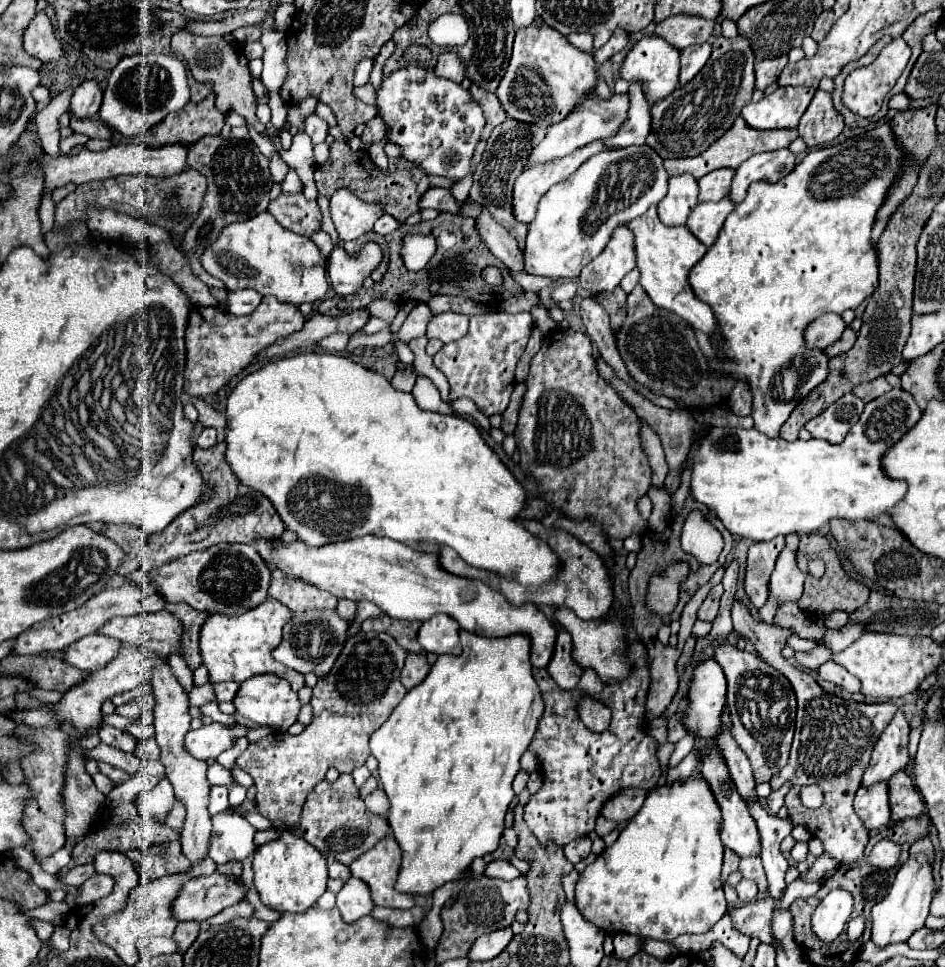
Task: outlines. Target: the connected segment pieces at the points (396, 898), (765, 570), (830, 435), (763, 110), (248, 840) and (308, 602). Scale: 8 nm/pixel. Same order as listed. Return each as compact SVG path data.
M387 835L373 849L357 857L349 865L351 877L357 877L367 883L371 899L377 907L391 909L411 909L415 899L411 895L395 891L395 881L401 865L401 849L397 841Z
M775 537L773 541L753 543L747 553L747 567L745 567L745 593L755 609L763 607L769 593L767 583L771 571L775 567L775 559L785 547L785 537Z
M847 393L841 399L837 399L833 405L829 405L821 415L811 419L805 425L805 429L817 439L825 439L831 445L837 445L845 439L849 429L859 421L863 407L865 403L859 397Z
M777 87L759 103L749 103L741 117L753 129L797 129L801 115L809 107L815 89L805 87Z
M225 809L213 817L213 829L209 839L209 857L223 865L227 861L243 861L249 853L255 851L253 835L255 827L251 827L241 813L233 809Z
M273 569L271 571L269 597L281 601L291 611L335 609L337 607L337 597L317 589L315 585L311 585L311 583L307 583L303 579L287 577L281 569Z

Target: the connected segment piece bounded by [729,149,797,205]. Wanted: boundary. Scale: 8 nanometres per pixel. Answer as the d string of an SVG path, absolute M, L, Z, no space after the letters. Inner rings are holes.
M777 149L777 153L759 153L757 157L749 157L749 161L743 161L739 169L735 171L729 199L739 205L745 199L747 187L755 181L767 181L777 183L783 177L787 177L797 165L795 155L789 149Z

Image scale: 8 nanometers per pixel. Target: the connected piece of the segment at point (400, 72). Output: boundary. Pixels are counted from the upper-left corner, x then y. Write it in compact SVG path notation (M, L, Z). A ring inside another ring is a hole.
M407 65L383 77L377 93L377 115L389 129L389 143L401 149L401 159L411 161L425 175L441 175L459 183L471 173L471 159L485 127L481 105L461 85L437 77L417 65Z

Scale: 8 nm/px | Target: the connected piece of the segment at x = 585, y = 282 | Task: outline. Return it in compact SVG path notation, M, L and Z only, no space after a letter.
M617 227L605 245L605 251L601 251L601 255L585 265L579 275L579 283L591 295L613 291L633 267L633 233L629 233L625 227Z

